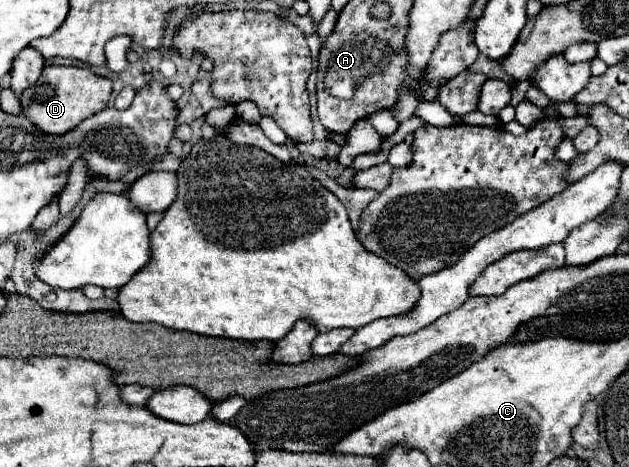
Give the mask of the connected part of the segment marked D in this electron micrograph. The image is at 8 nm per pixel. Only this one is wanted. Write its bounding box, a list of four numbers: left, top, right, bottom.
[21,65,111,135]

